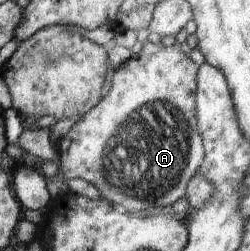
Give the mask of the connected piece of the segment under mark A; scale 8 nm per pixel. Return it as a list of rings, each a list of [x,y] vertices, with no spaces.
[[[150,38],[143,43],[138,55],[115,68],[109,93],[58,140],[56,150],[65,180],[81,178],[87,181],[99,191],[103,200],[129,214],[144,214],[151,208],[167,207],[186,196],[187,185],[203,162],[204,147],[195,117],[198,65],[180,46],[177,43],[165,47]]]

